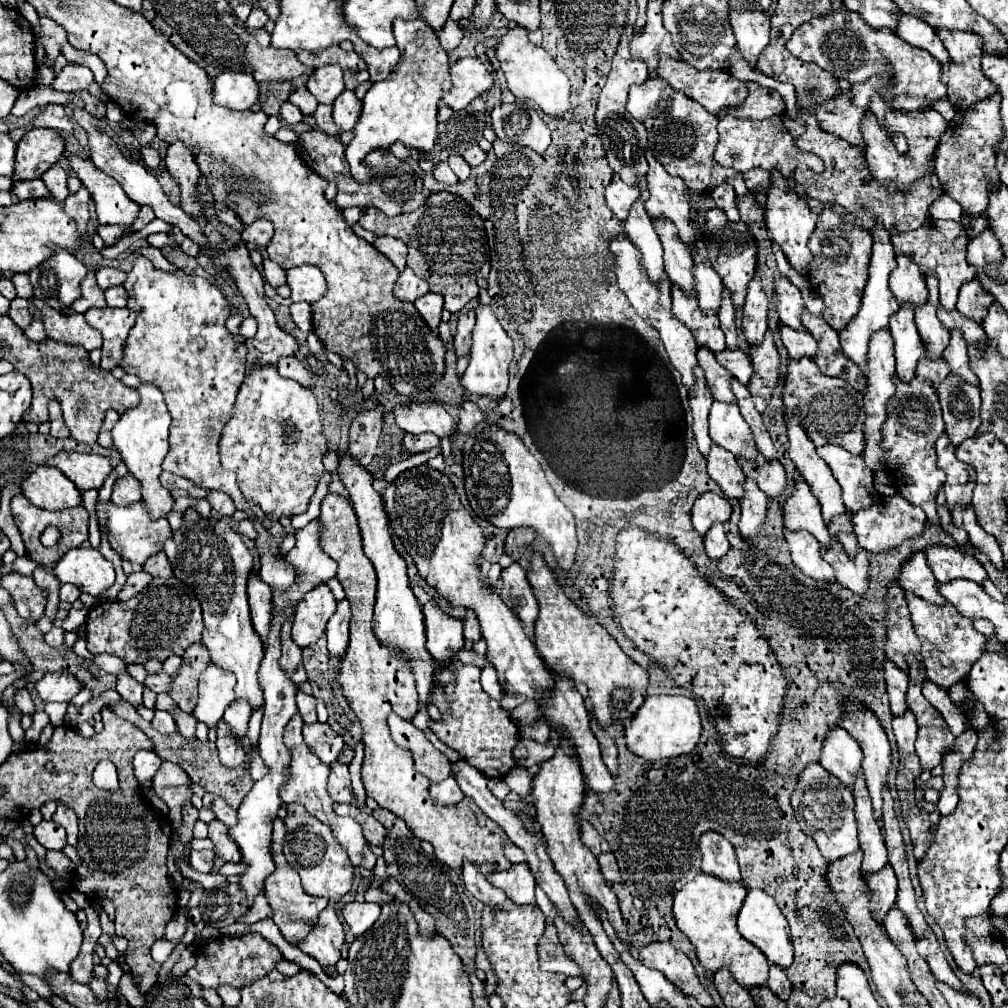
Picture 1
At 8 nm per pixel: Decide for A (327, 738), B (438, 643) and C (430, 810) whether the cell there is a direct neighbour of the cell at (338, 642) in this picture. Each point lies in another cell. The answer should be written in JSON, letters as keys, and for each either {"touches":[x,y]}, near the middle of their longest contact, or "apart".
{"A":"apart","B":"apart","C":{"touches":[348,627]}}

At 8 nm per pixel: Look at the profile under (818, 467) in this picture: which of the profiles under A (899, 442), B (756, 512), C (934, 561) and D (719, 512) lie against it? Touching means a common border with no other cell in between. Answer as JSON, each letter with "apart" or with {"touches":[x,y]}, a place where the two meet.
{"A":"apart","B":"apart","C":"apart","D":"apart"}

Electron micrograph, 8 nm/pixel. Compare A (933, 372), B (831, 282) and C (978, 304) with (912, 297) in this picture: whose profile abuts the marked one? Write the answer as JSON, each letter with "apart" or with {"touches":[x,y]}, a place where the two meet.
{"A":"apart","B":"apart","C":"apart"}

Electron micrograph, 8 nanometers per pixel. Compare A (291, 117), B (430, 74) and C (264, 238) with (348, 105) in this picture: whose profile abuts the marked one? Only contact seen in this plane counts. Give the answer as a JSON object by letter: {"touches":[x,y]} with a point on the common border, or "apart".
{"A":"apart","B":{"touches":[359,115]},"C":"apart"}

